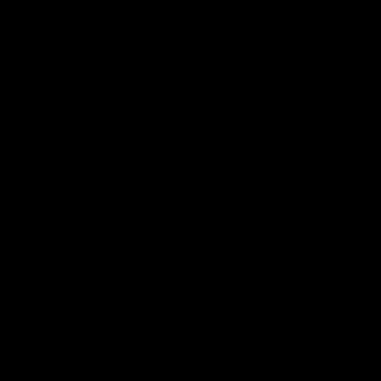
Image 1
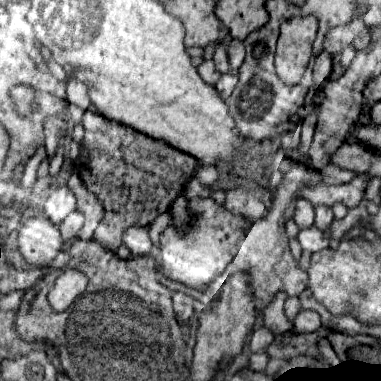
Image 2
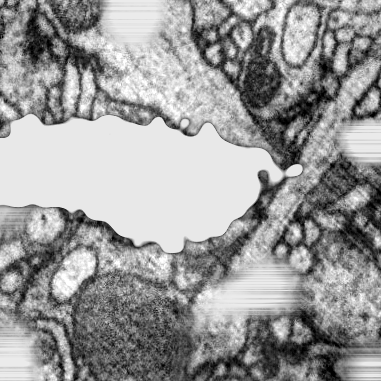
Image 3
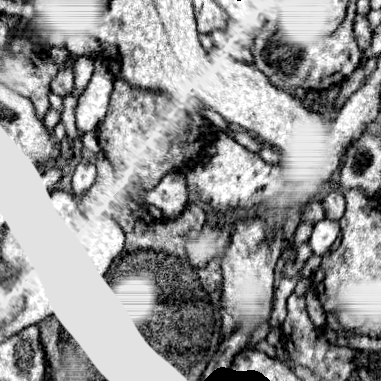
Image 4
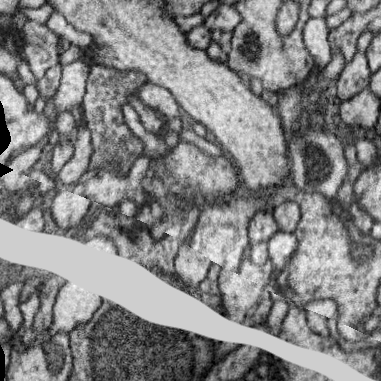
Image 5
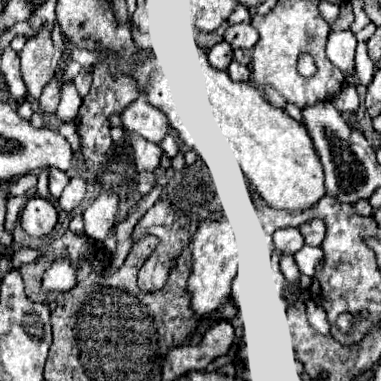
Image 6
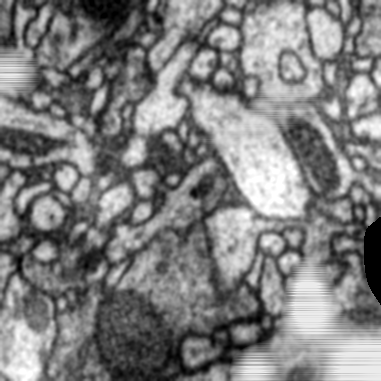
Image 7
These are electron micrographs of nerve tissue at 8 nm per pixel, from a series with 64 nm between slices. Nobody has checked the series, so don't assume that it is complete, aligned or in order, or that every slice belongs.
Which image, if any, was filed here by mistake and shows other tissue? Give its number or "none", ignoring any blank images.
none

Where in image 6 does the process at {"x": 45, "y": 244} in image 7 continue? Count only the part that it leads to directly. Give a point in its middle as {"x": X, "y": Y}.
{"x": 21, "y": 257}

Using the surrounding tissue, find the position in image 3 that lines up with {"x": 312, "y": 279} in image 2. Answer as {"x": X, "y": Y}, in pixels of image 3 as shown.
{"x": 304, "y": 295}

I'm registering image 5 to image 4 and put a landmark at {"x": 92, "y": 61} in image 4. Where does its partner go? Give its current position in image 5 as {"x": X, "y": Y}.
{"x": 69, "y": 49}

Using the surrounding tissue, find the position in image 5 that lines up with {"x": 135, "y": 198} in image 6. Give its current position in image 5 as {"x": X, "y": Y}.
{"x": 139, "y": 161}

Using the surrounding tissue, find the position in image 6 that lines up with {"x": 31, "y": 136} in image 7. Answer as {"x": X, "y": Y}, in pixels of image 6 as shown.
{"x": 17, "y": 140}

